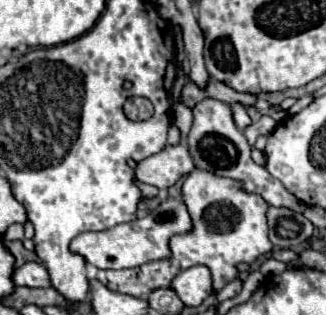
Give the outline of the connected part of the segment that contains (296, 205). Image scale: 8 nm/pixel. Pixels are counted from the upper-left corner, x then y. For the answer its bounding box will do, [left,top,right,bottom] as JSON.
[187,99,305,211]

